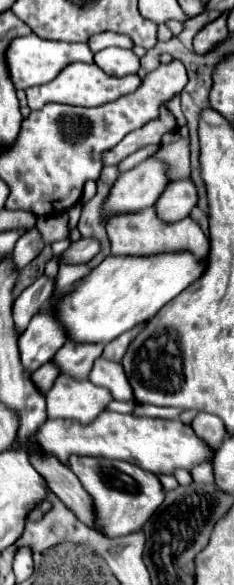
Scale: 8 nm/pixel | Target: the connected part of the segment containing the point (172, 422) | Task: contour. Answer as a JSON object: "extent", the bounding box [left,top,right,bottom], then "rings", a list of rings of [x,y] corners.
{"extent":[34,411,208,475],"rings":[[[104,411],[90,425],[80,425],[78,421],[54,419],[46,421],[40,431],[34,435],[40,441],[40,447],[46,453],[54,453],[62,463],[70,455],[100,455],[110,459],[124,459],[138,465],[144,471],[156,475],[174,475],[176,469],[192,469],[192,465],[202,465],[208,461],[208,447],[190,425],[184,425],[178,419],[150,419],[150,417],[132,417],[122,413]]]}

